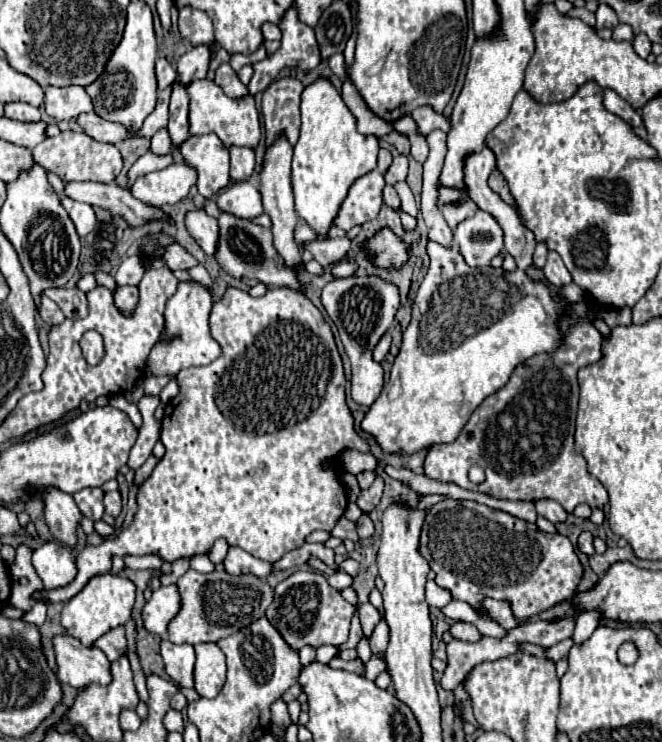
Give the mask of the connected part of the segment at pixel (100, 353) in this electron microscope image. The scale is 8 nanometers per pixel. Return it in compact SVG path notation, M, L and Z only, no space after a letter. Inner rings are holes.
M95 330L85 332L81 338L81 350L85 354L85 360L91 366L97 366L97 362L101 362L101 358L105 356L105 344L103 344L101 334L97 334Z

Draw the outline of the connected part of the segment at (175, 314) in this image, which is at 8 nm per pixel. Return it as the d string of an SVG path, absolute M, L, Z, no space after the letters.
M197 280L179 282L177 292L173 294L173 298L169 298L167 310L165 310L165 328L167 328L167 332L177 334L179 338L171 340L169 344L165 344L165 342L155 344L155 348L151 350L151 354L147 358L147 368L145 368L147 374L153 374L153 376L171 374L171 376L175 376L183 368L209 364L221 354L219 344L213 342L213 336L209 334L207 318L209 318L211 304L213 304L213 300L211 300L209 288L199 284Z

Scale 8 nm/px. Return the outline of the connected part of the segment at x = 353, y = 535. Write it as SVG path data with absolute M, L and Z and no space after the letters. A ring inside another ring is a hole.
M344 516L341 517L336 526L331 531L331 536L340 538L342 540L348 538L353 542L357 542L359 540L355 524L347 520L347 518Z

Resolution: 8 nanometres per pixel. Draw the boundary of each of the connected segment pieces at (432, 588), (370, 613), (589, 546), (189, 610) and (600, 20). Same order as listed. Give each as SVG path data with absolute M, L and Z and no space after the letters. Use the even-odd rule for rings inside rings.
M427 580L427 602L435 608L443 608L451 602L451 594L443 588L439 588L433 580Z
M369 602L359 604L359 620L363 628L363 638L369 640L369 634L373 634L373 626L377 626L377 622L381 620L377 608L373 608Z
M583 532L581 536L579 536L579 542L577 542L577 548L583 552L583 554L587 554L587 556L591 556L591 554L595 554L595 548L593 548L593 536L589 534L589 532Z
M189 568L179 580L181 610L169 622L169 640L173 644L199 644L199 642L219 642L237 630L243 630L257 618L265 616L267 608L275 598L275 590L265 578L253 578L253 574L233 576L221 568L201 574Z
M599 4L599 10L595 12L595 18L597 18L597 30L601 30L601 28L613 30L619 24L615 10L607 4Z

